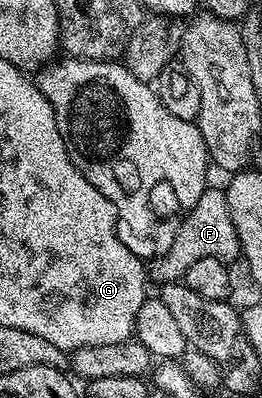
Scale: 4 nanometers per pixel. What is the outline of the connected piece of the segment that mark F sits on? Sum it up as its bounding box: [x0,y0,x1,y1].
[148,186,240,284]

